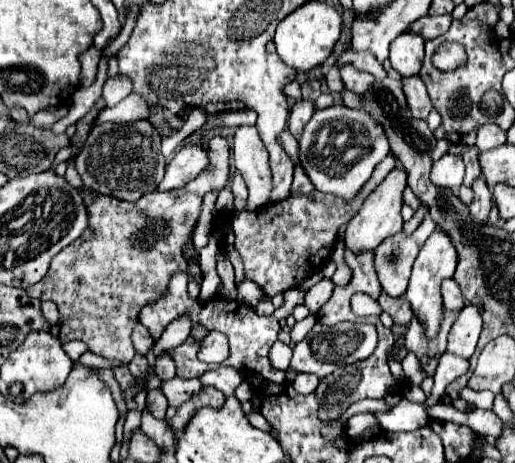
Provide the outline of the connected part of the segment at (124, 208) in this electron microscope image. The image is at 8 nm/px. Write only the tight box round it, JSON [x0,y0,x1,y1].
[27,136,229,362]

